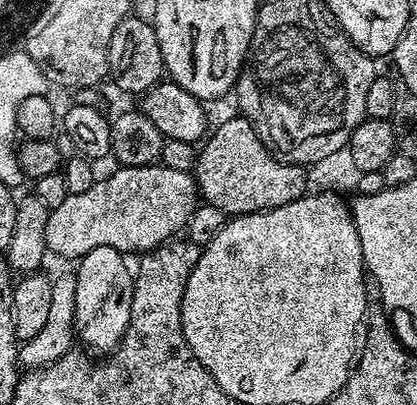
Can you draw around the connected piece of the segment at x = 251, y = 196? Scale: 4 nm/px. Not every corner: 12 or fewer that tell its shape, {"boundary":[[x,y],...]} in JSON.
{"boundary":[[234,114],[197,154],[204,203],[235,217],[306,195],[306,169]]}

